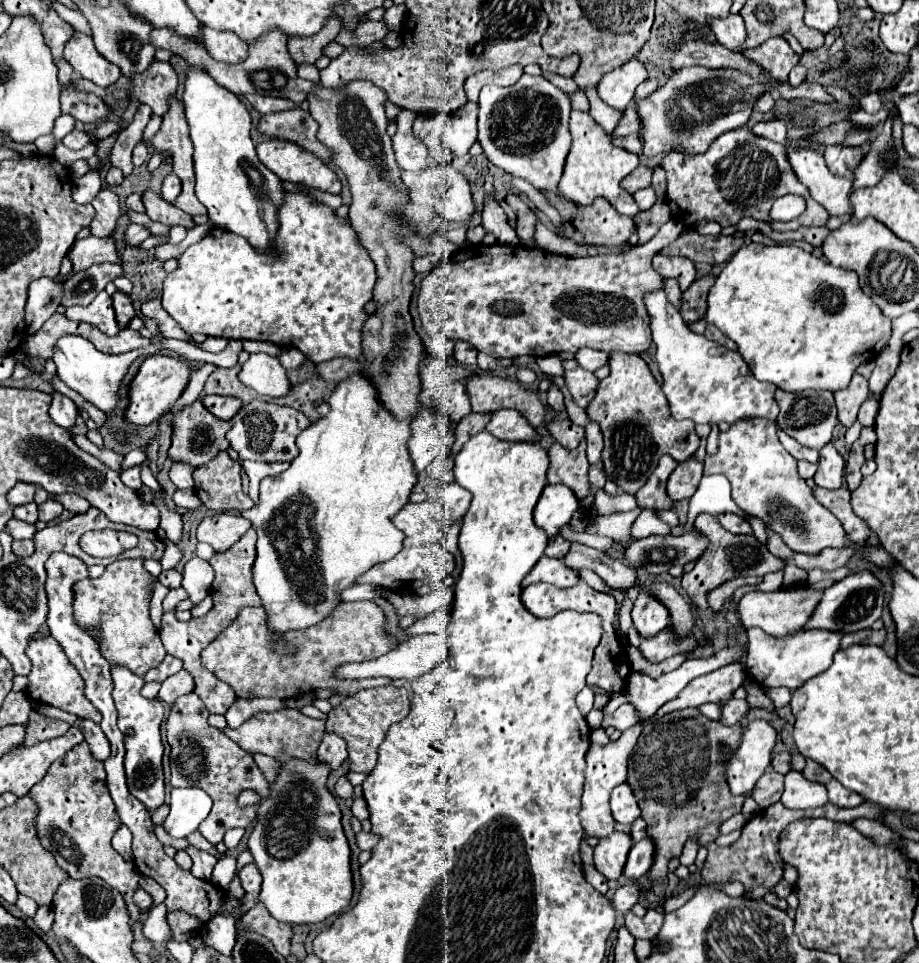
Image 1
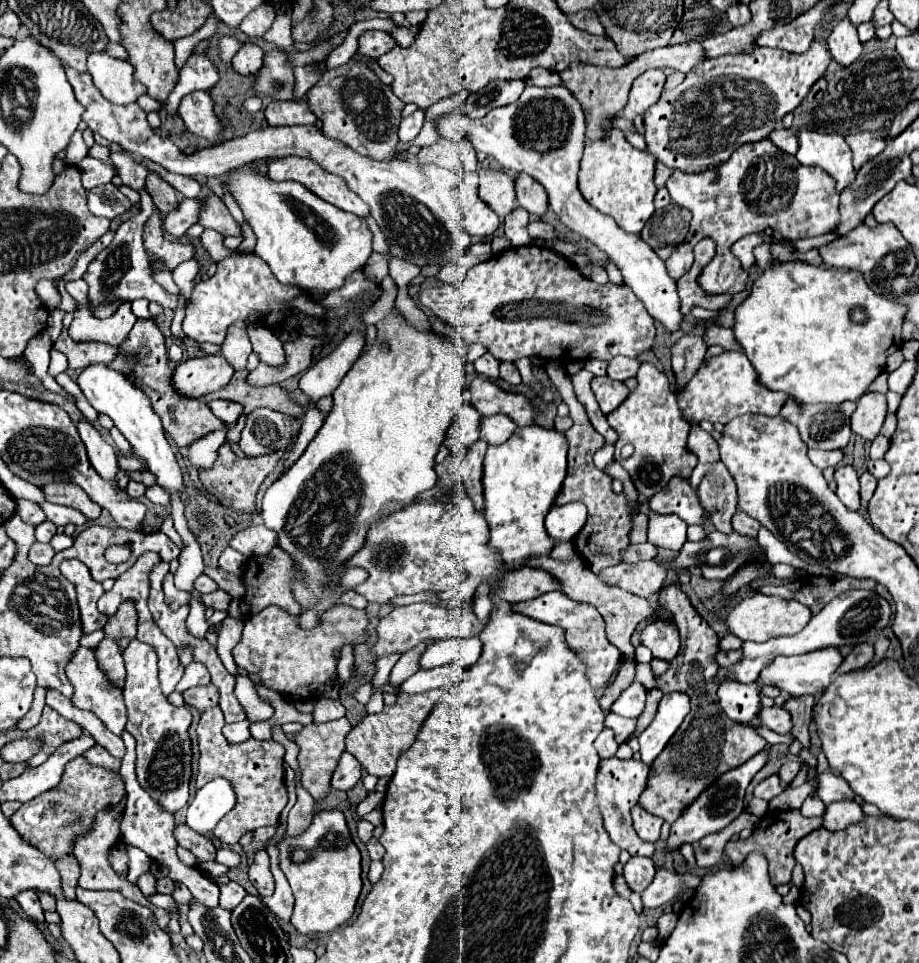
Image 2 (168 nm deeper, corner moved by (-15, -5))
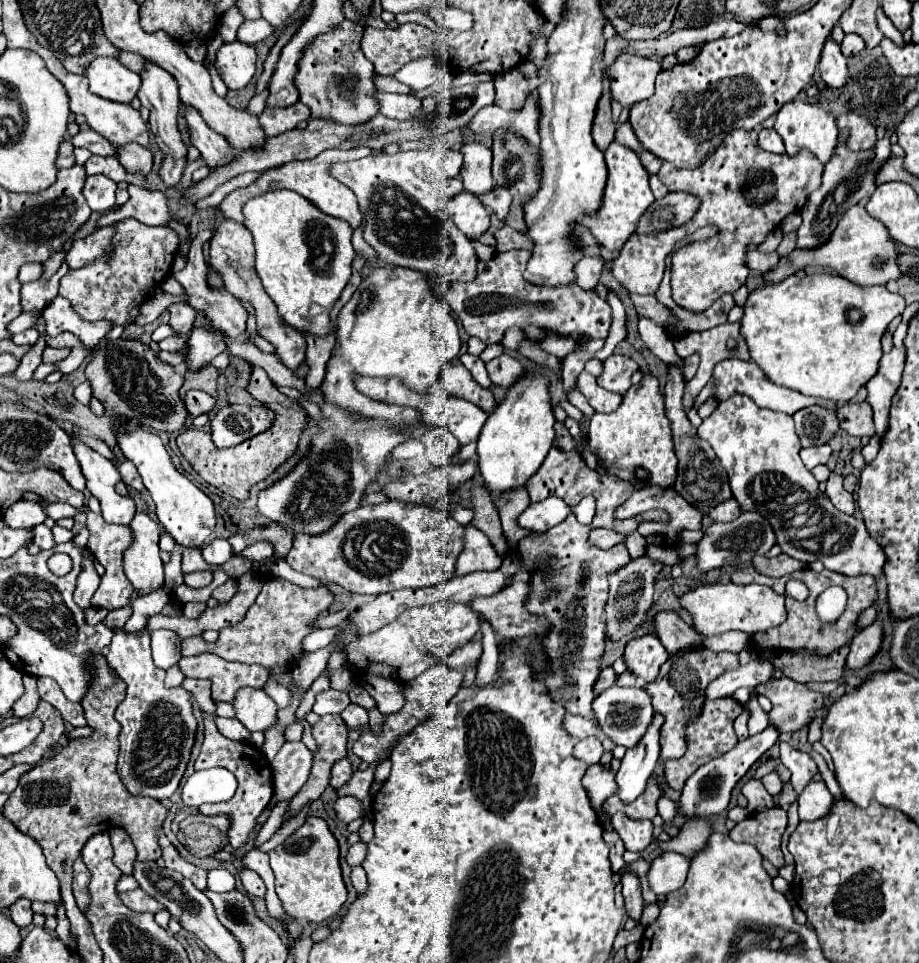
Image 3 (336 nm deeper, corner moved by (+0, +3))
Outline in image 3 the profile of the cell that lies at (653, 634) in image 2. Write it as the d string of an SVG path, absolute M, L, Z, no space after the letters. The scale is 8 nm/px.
M656 635L634 639L624 651L626 669L638 677L638 683L652 683L660 673L660 665L668 657L668 651L664 649L664 645L660 645L660 639Z

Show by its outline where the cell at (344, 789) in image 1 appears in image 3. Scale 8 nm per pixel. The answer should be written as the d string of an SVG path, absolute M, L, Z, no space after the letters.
M338 797L334 803L334 811L342 823L350 823L364 815L362 803L356 797Z

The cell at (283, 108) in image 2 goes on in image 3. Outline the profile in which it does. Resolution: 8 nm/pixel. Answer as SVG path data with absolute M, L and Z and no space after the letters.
M298 101L288 109L264 109L264 113L260 115L260 123L264 133L268 137L274 137L292 131L300 121L308 121L310 117L312 117L310 109Z

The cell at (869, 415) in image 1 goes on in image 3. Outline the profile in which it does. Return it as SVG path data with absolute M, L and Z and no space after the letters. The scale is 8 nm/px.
M874 435L874 437L870 439L870 443L862 449L862 455L864 455L864 459L866 459L866 465L868 465L868 463L872 463L872 461L876 459L878 449L880 449L880 439Z

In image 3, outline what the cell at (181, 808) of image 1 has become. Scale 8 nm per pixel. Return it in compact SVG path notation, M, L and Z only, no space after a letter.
M204 769L196 771L194 775L188 777L184 789L182 789L182 799L188 807L198 807L202 803L220 803L220 801L230 801L232 795L236 793L236 777L228 769Z

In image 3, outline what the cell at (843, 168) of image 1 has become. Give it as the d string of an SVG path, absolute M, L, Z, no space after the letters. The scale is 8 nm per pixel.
M850 111L838 117L838 127L850 129L850 139L848 147L852 151L862 151L862 149L872 149L876 145L876 125L862 113Z

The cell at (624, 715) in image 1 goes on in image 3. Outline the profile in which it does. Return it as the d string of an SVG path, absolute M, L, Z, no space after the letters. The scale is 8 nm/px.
M566 713L566 717L564 717L564 721L562 721L562 727L576 739L576 741L582 741L582 739L586 739L586 737L590 737L590 735L602 735L602 731L600 731L600 727L598 727L598 721L592 717L592 719L588 719L588 717L576 717L576 715L568 715Z

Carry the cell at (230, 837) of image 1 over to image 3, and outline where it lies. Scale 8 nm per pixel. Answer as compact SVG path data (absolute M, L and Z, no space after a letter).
M286 741L274 757L272 769L278 801L284 801L288 797L294 797L308 781L312 769L312 753L302 741Z

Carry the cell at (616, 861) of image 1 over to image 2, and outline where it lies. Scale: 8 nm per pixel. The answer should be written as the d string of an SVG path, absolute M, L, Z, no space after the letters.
M631 857L623 865L623 877L631 887L631 891L643 893L643 889L647 889L647 885L655 877L655 865L649 857Z

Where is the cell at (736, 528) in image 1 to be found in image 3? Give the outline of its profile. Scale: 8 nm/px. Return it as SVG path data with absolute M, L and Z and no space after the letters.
M728 499L728 501L720 503L720 505L716 505L714 509L710 509L710 511L708 511L708 515L710 515L714 521L728 523L728 521L736 519L736 517L740 515L740 511L742 511L742 509L740 509L738 501L736 501L736 499Z

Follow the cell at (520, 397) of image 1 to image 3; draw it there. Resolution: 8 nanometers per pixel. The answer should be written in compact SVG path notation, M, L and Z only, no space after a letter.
M446 363L442 367L442 373L440 373L440 385L460 397L460 399L466 399L474 405L478 405L480 409L484 409L486 413L492 413L494 407L496 407L496 401L494 401L494 395L490 389L482 389L480 385L476 385L476 381L472 379L472 375L468 373L468 369L464 369L462 363Z

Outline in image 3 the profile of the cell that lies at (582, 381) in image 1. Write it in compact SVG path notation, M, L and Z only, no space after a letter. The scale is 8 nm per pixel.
M588 371L580 373L578 387L584 393L584 397L588 399L588 403L594 407L596 413L612 413L622 403L622 397L618 393L610 393L606 389L602 389Z

